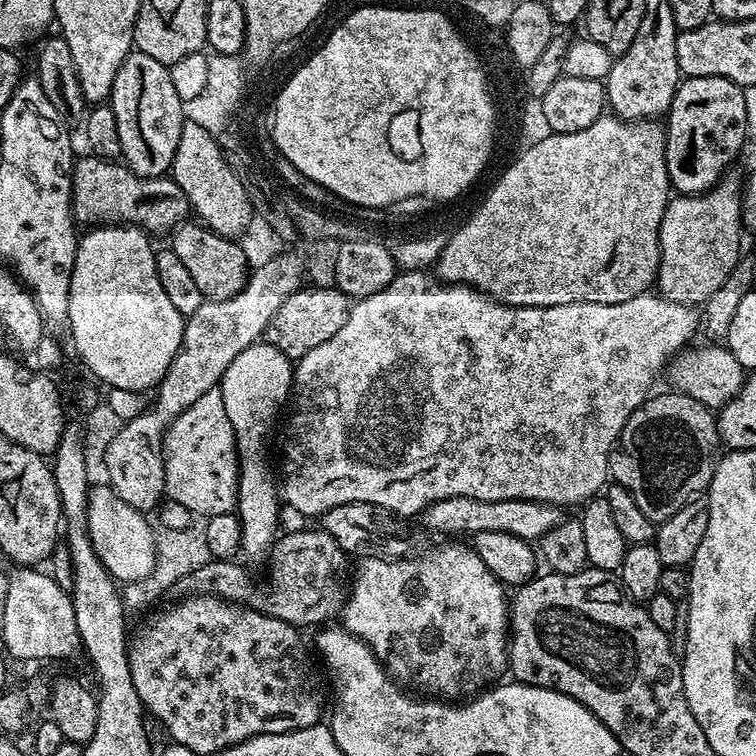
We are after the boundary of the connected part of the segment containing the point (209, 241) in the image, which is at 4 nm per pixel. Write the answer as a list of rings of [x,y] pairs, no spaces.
[[[185,223],[171,233],[172,252],[178,254],[178,259],[186,265],[186,271],[194,277],[194,283],[198,290],[202,290],[205,301],[234,298],[248,284],[250,267],[246,255],[235,239],[219,236],[199,223],[192,223]]]

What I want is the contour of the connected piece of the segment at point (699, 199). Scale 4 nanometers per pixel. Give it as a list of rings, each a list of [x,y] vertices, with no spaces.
[[[721,179],[709,192],[669,199],[660,227],[660,271],[656,273],[659,295],[674,304],[700,306],[711,298],[740,261],[741,181]]]

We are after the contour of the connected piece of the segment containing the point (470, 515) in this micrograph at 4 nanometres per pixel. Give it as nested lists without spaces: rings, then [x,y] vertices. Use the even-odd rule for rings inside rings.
[[[455,496],[434,502],[420,513],[419,523],[424,523],[428,532],[437,532],[444,538],[471,538],[482,530],[499,530],[501,534],[514,534],[518,538],[529,542],[539,541],[554,526],[558,526],[562,519],[561,509],[554,504],[539,504],[536,500],[499,500],[490,502],[482,498],[466,498]]]

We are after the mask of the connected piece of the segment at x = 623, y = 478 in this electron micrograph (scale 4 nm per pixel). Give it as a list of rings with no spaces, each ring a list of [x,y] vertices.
[[[667,391],[661,396],[653,395],[638,410],[634,410],[634,414],[630,414],[626,426],[620,432],[619,440],[616,441],[616,447],[612,449],[610,461],[611,479],[626,486],[634,502],[638,502],[642,514],[646,514],[646,518],[654,522],[670,518],[678,510],[682,510],[686,502],[697,499],[707,489],[716,473],[718,457],[722,452],[717,417],[713,409],[690,398],[685,392]]]

